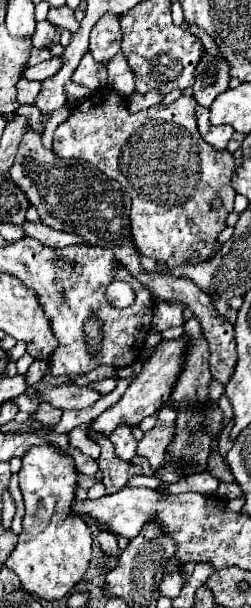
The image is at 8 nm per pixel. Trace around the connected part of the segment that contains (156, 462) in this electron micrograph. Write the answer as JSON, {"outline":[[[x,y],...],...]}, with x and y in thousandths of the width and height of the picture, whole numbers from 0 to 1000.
{"outline":[[[657,661],[625,674],[625,697],[594,711],[570,714],[570,720],[546,727],[546,740],[562,750],[578,750],[618,773],[657,760],[657,737],[689,720],[689,694],[705,688],[705,678]]]}

